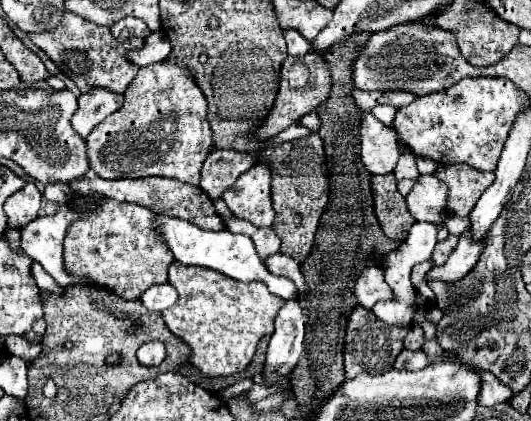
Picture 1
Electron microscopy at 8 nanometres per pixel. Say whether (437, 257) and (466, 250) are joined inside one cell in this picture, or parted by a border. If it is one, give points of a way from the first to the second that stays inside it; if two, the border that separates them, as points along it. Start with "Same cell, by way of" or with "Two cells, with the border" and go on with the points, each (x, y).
Two cells, with the border (435, 266), (443, 266), (444, 264), (446, 264), (448, 258), (450, 257), (450, 254), (456, 249), (456, 246), (458, 245), (459, 236)

